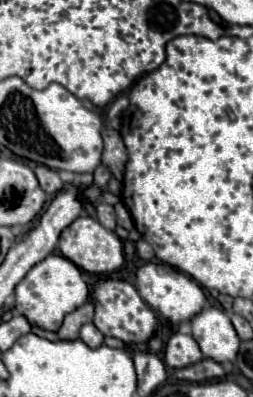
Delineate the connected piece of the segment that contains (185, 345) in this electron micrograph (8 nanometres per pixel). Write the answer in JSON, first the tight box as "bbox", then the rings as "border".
{"bbox":[164,332,204,368],"border":[[[176,332],[170,336],[164,352],[164,362],[168,368],[184,368],[198,360],[202,360],[204,354],[196,346],[196,340],[190,334]]]}

